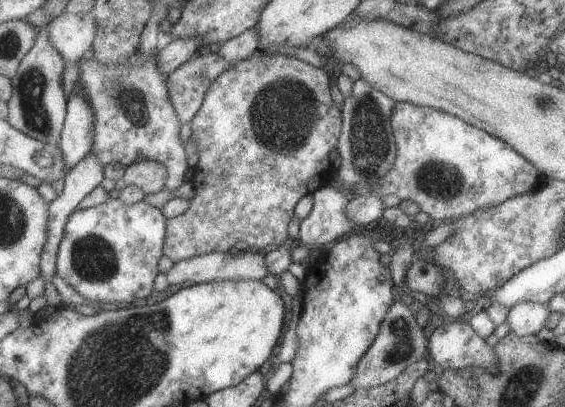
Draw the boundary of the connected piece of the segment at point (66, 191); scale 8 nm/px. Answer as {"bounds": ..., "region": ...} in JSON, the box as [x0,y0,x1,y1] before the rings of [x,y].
{"bounds":[41,150,104,282],"region":[[[91,150],[81,161],[75,163],[71,168],[66,171],[63,182],[58,186],[58,191],[55,199],[49,203],[49,216],[48,216],[48,238],[44,244],[43,254],[41,255],[41,276],[43,282],[51,282],[52,277],[56,275],[55,263],[56,252],[58,249],[59,241],[63,236],[63,229],[65,223],[68,221],[68,216],[76,210],[79,201],[83,200],[85,195],[88,195],[95,187],[99,186],[102,179],[104,167],[102,163],[97,161],[97,157],[91,153]]]}

